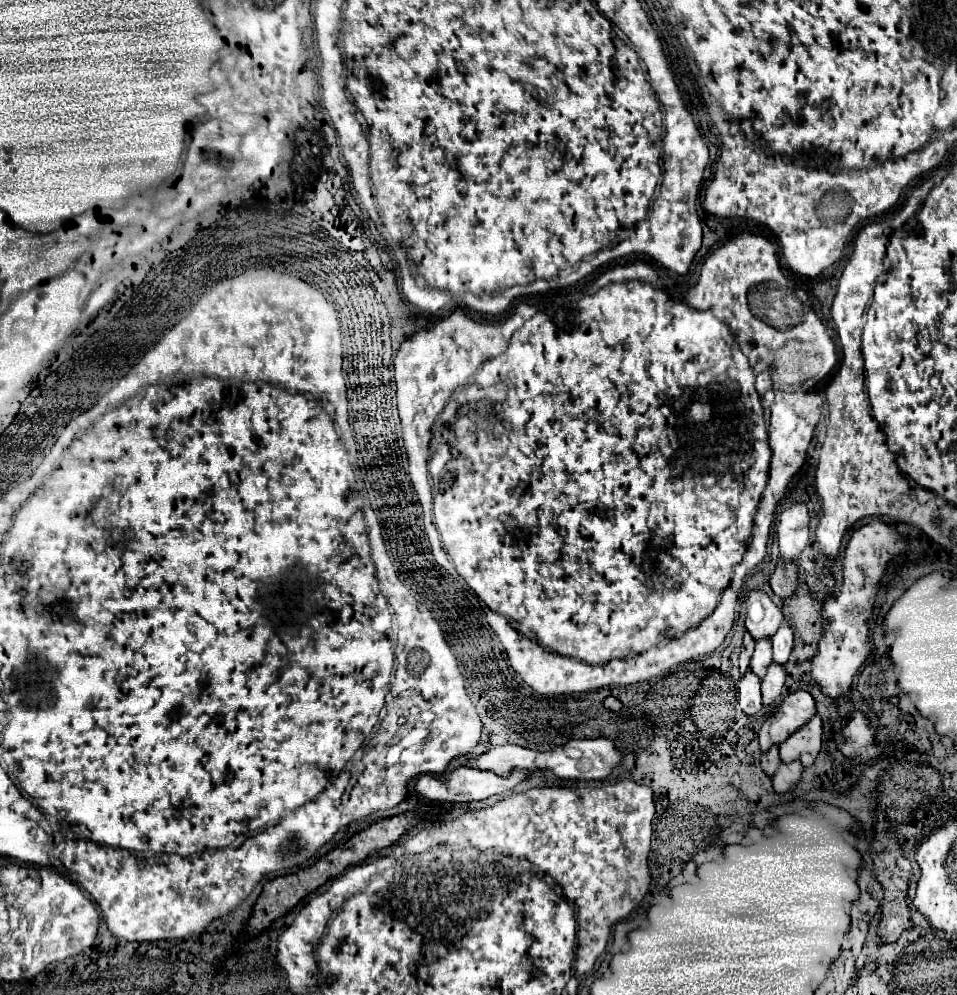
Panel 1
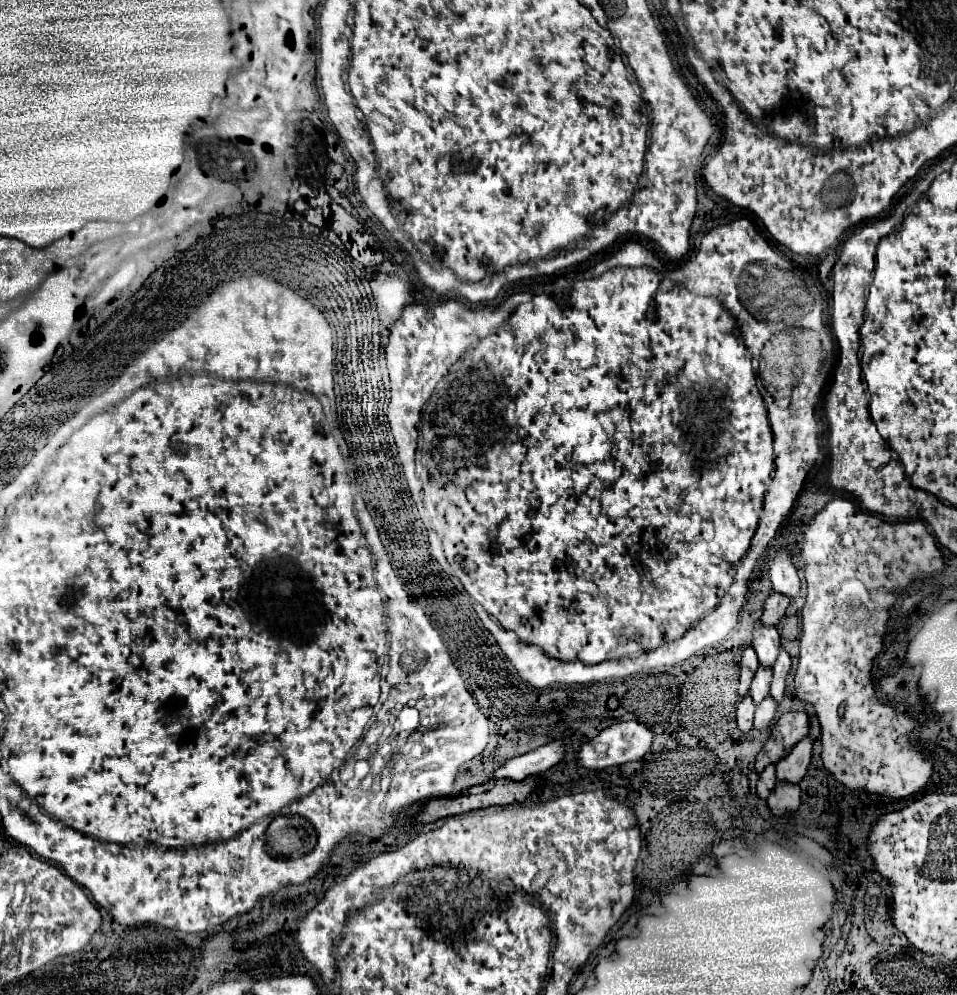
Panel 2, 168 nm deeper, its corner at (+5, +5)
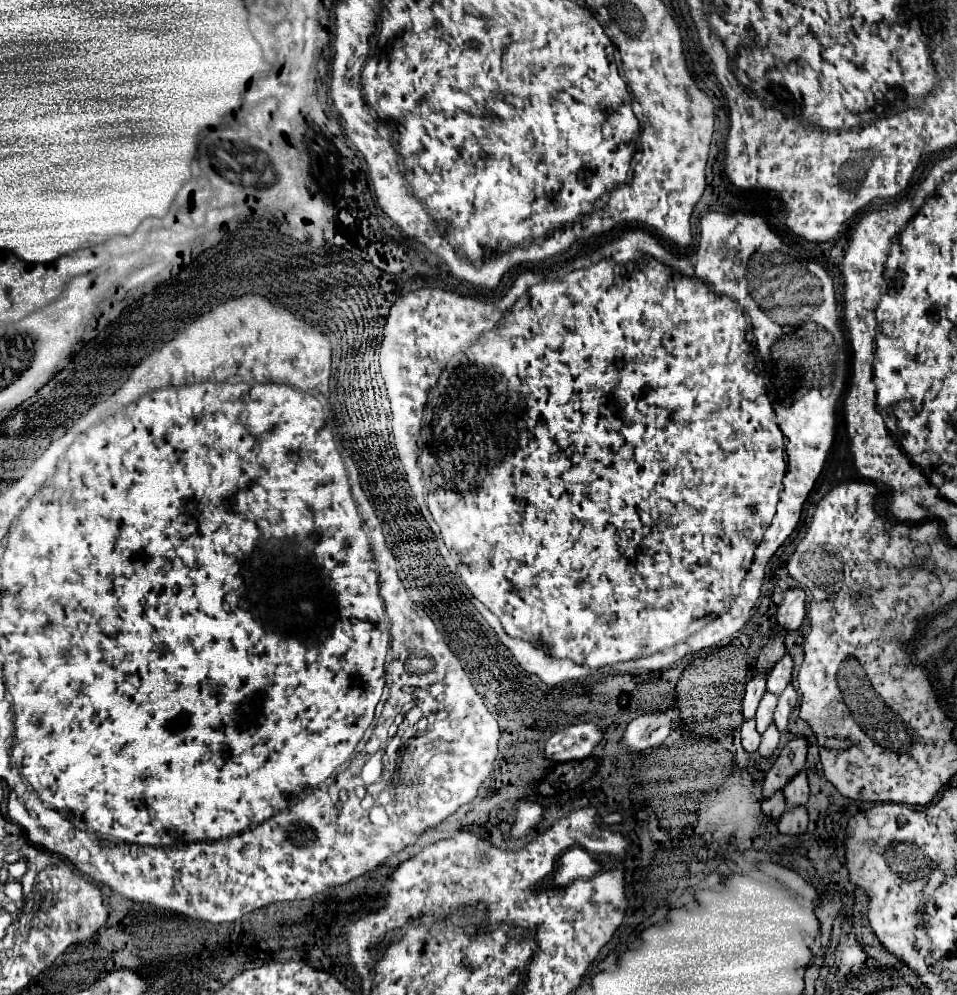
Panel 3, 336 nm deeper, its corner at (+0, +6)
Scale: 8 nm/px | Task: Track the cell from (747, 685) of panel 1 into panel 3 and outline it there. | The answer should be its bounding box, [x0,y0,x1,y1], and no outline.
[741,718,761,752]

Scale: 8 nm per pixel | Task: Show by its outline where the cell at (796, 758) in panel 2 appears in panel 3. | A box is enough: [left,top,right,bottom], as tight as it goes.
[783,770,809,806]

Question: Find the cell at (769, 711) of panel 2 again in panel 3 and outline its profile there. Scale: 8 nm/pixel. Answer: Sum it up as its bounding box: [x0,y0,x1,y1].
[759,724,779,756]

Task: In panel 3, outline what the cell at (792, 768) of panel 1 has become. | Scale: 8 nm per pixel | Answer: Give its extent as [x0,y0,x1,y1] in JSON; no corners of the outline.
[779,806,807,834]

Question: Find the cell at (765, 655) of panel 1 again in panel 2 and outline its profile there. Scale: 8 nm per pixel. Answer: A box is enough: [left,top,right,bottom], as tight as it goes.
[750,667,772,705]

